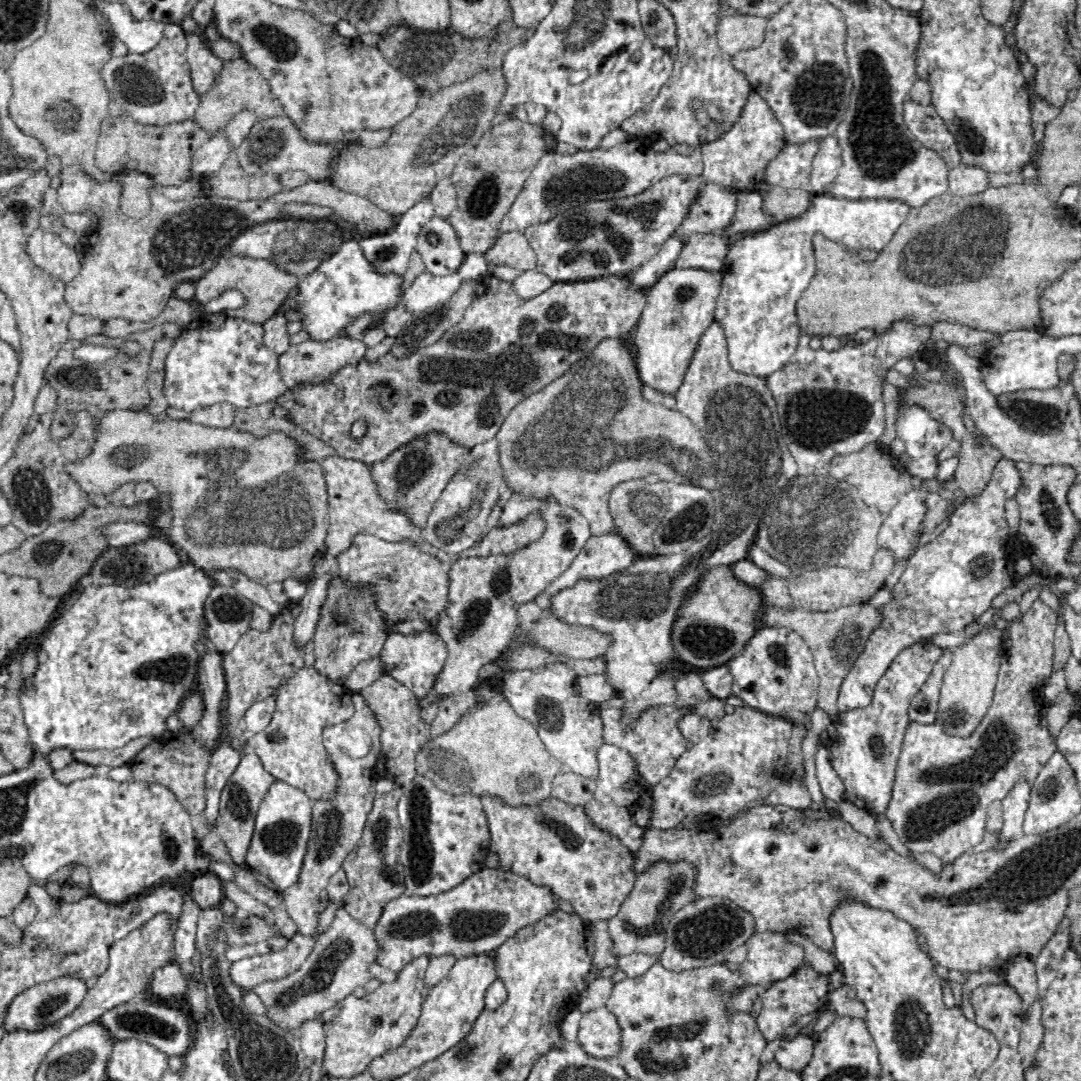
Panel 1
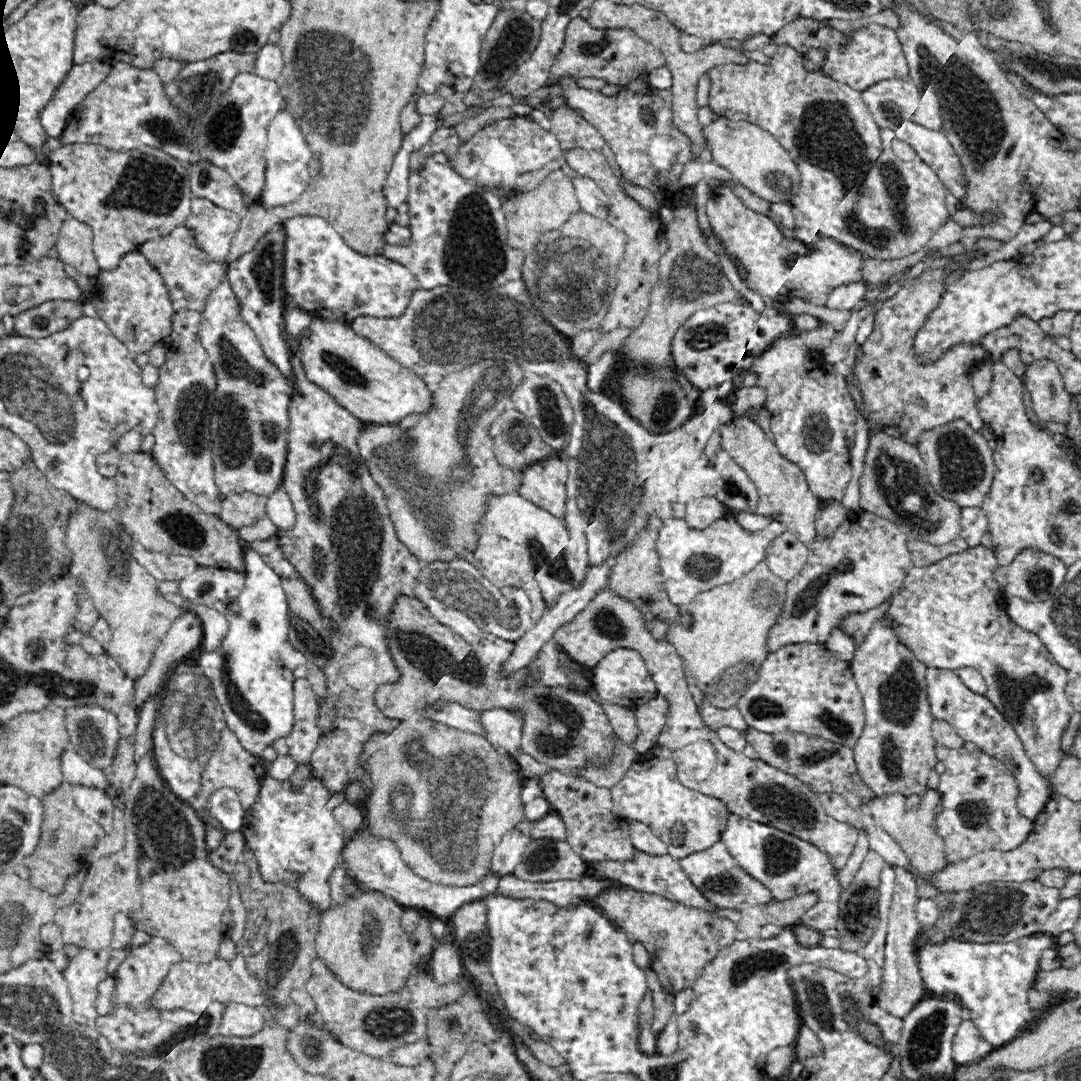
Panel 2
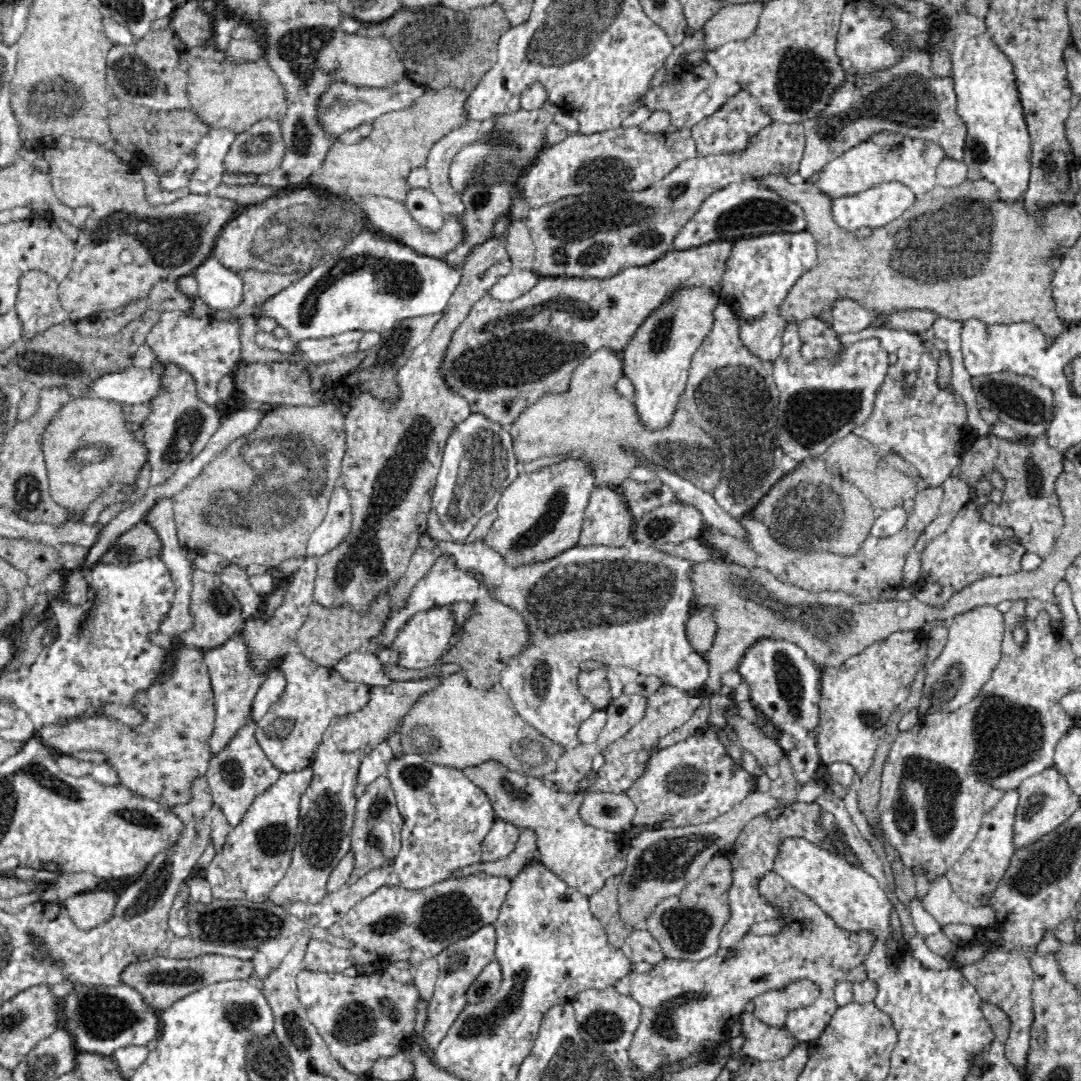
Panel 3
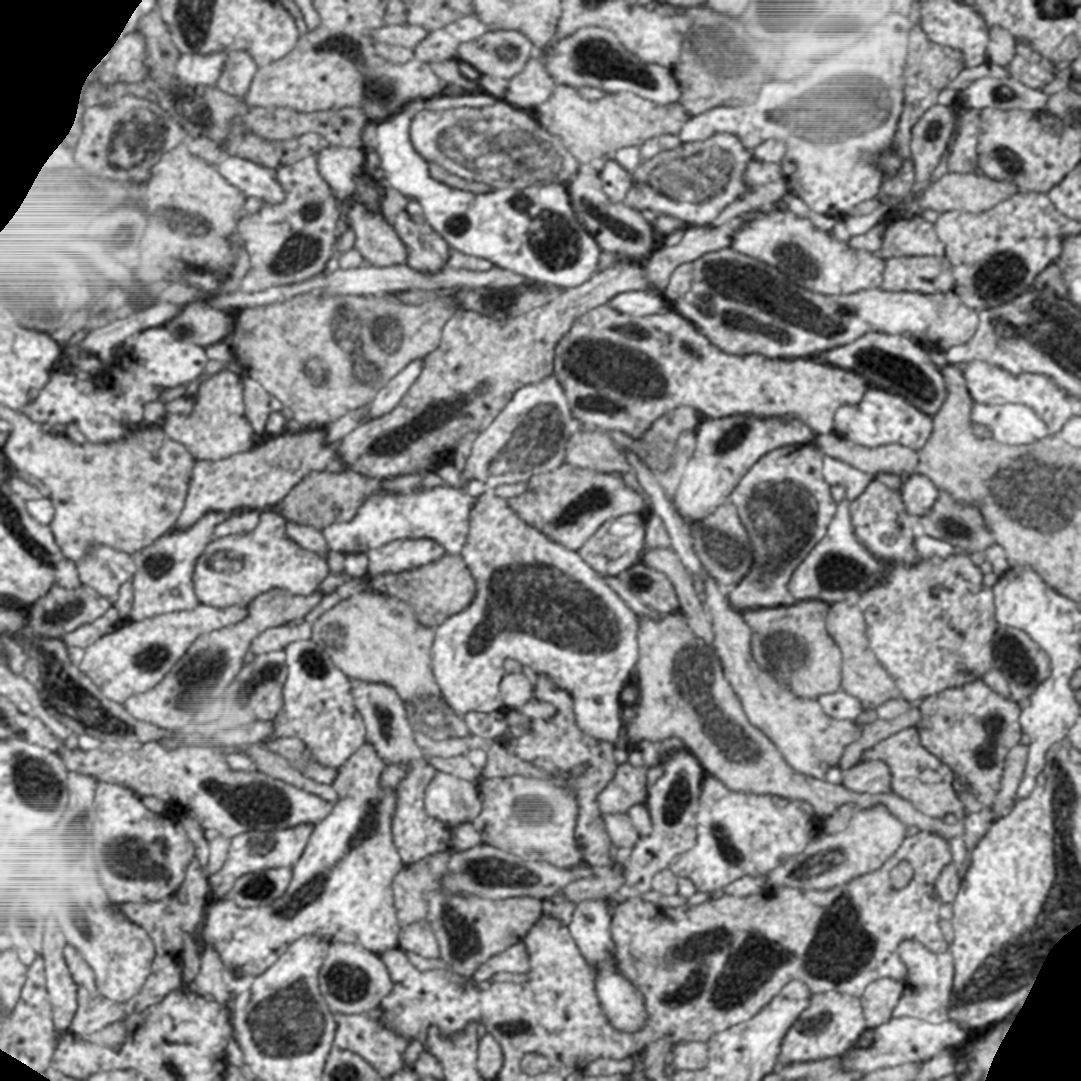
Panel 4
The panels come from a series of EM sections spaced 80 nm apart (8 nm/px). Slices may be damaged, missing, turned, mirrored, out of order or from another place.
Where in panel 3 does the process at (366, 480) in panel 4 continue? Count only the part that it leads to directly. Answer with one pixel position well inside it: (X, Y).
(330, 634)

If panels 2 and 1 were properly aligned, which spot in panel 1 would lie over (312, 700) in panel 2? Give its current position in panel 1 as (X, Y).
(343, 355)

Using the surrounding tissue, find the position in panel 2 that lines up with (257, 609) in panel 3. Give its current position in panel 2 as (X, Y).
(552, 825)

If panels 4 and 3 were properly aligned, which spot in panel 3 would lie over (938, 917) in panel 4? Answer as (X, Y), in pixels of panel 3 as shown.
(1076, 656)

